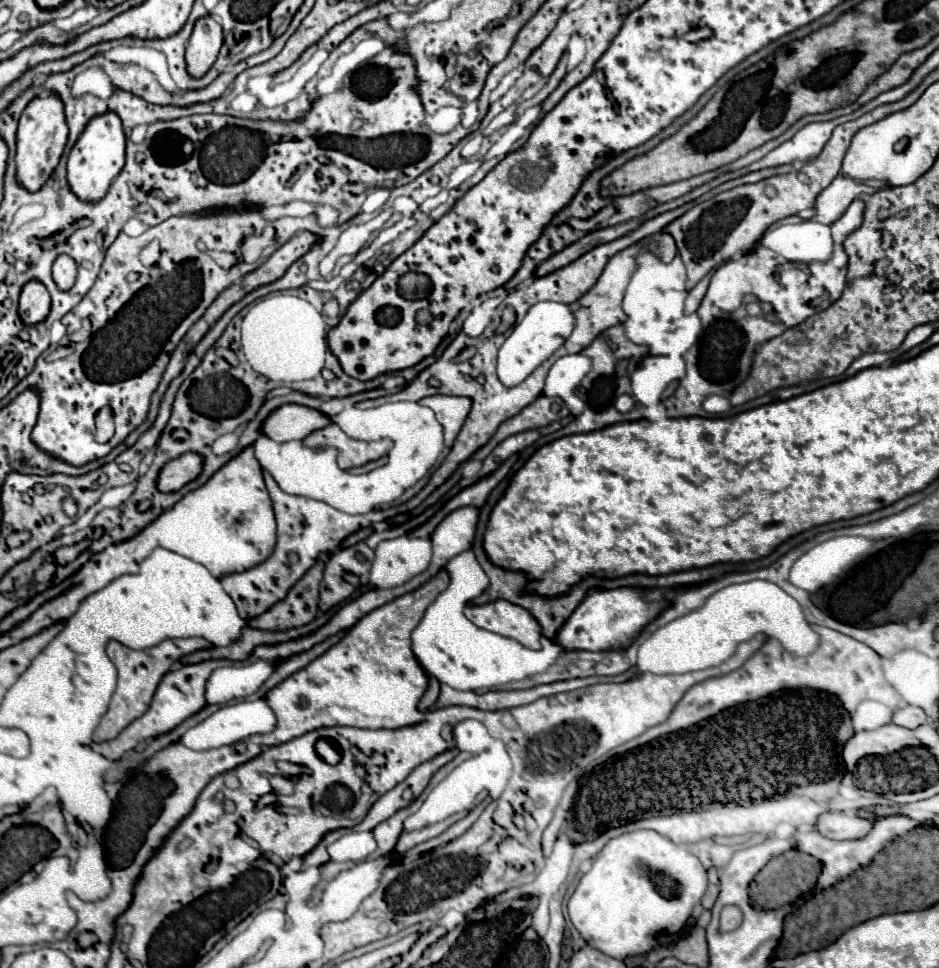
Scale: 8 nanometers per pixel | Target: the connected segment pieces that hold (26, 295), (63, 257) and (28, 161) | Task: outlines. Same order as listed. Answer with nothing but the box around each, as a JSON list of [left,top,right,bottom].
[[20,280,50,324],[52,254,76,290],[16,94,68,192]]

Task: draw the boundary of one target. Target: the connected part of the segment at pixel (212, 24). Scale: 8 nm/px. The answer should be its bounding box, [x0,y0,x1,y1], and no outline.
[186,16,224,78]

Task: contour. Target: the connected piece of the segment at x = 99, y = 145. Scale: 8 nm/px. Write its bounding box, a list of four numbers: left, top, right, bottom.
[68,112,124,202]

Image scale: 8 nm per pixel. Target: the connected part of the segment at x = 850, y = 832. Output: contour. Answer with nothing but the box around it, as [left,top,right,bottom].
[816,812,872,840]

